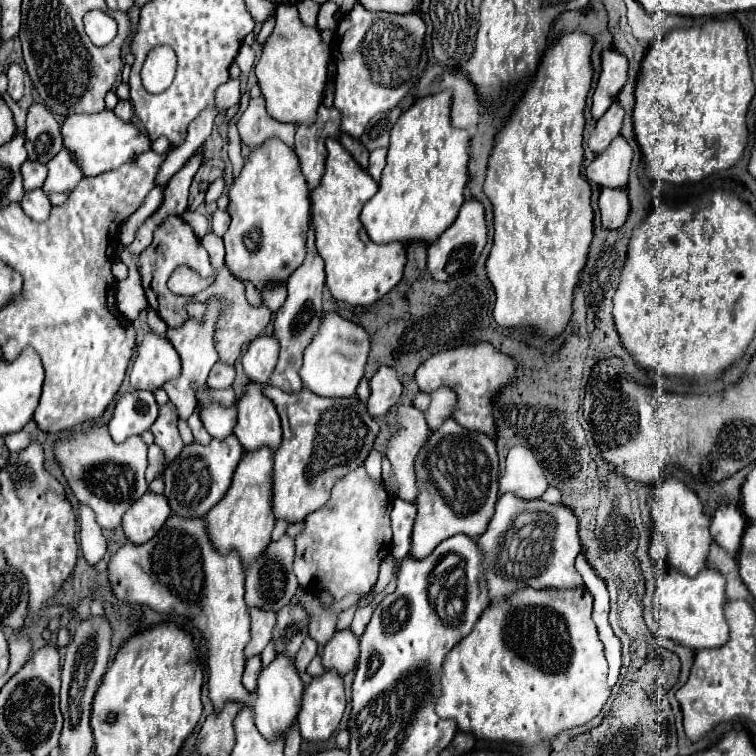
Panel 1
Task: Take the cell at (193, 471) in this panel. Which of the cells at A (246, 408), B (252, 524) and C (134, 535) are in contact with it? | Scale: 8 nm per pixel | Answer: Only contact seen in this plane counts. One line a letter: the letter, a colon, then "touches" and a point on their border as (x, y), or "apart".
A: touches (238, 441)
B: touches (228, 487)
C: touches (167, 502)

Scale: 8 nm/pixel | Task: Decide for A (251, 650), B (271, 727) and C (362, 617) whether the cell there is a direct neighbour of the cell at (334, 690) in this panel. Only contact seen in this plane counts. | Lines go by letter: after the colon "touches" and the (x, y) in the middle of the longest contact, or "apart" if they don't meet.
A: apart
B: touches (300, 704)
C: apart

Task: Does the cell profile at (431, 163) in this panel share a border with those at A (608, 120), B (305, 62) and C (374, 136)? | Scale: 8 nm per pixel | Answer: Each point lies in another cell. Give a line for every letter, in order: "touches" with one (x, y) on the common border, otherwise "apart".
A: apart
B: apart
C: touches (391, 128)

